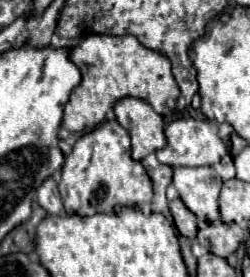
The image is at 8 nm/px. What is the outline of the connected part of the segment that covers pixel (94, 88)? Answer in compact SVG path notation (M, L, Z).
M85 35L75 45L69 47L69 59L81 69L81 83L73 89L69 103L65 105L61 127L77 133L93 129L105 119L107 109L111 109L121 97L137 97L147 101L159 115L173 119L175 101L179 97L179 87L171 73L167 57L153 49L145 49L133 35Z

